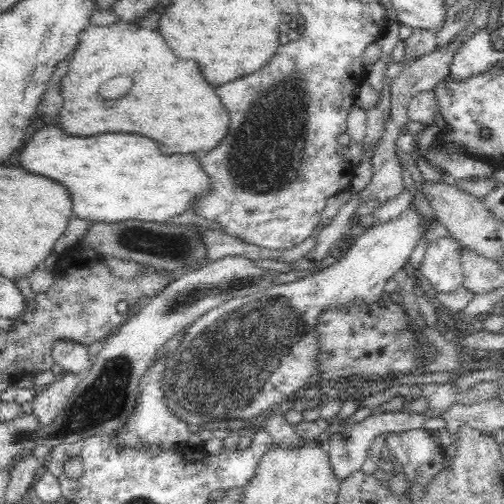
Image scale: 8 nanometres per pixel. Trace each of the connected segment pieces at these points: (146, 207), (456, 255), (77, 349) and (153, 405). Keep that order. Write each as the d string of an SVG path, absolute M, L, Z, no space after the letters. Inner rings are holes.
M46 126L36 131L24 146L18 162L22 169L64 185L72 199L73 214L91 223L112 224L126 220L165 223L174 216L180 216L185 210L190 210L194 200L206 196L212 188L210 175L200 168L200 162L194 154L164 156L160 154L158 144L154 140L136 134L110 132L90 138L76 138L64 134L58 126Z
M451 237L430 239L421 260L420 273L437 292L454 293L463 286L464 276L460 263L462 246Z
M57 341L52 350L53 361L60 366L64 373L76 374L83 377L90 368L88 348L72 341Z
M169 354L160 358L154 358L154 362L151 362L148 371L140 378L138 384L139 398L135 412L131 418L128 418L128 421L122 428L114 431L114 436L118 435L118 443L120 445L126 444L128 448L136 448L136 443L142 443L144 446L141 448L157 445L160 448L166 449L175 444L187 441L190 434L188 431L189 425L178 420L174 413L170 413L169 404L167 404L169 400L165 399L163 390L161 389L161 372L164 370L164 365L168 357Z

